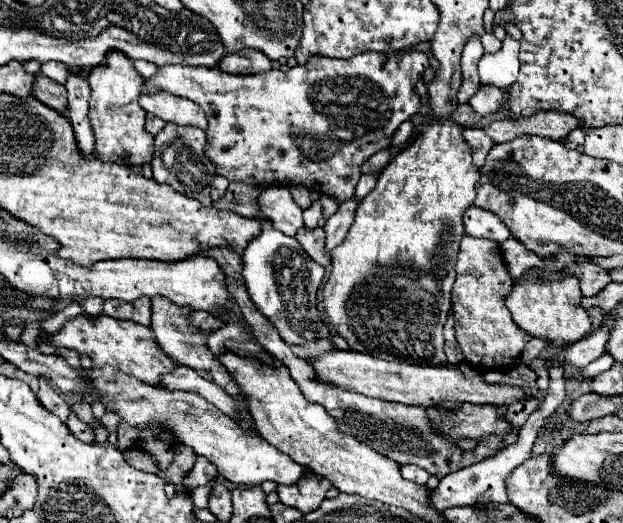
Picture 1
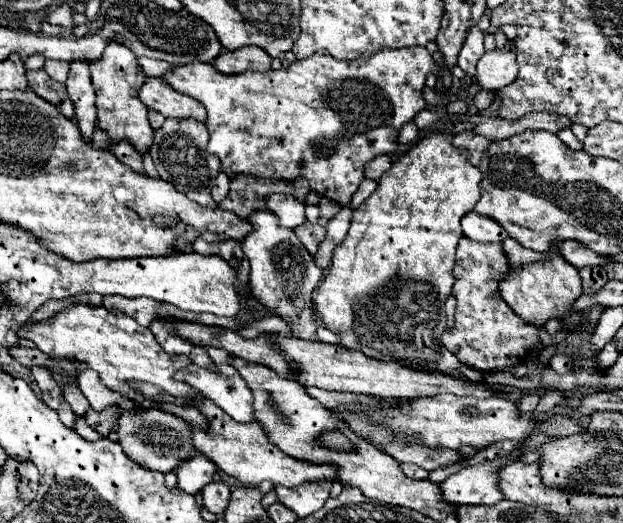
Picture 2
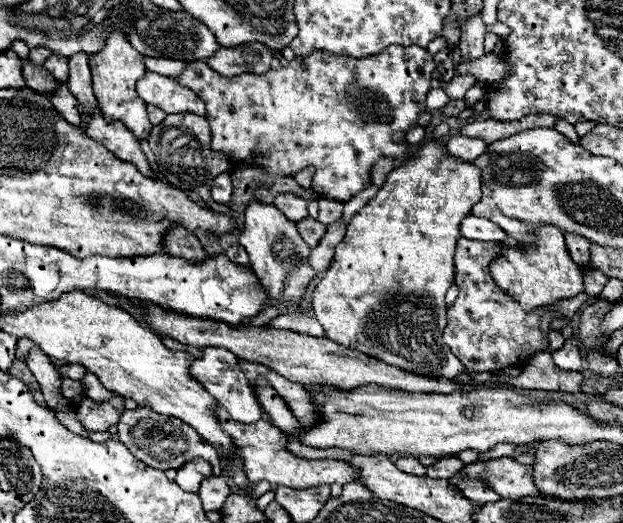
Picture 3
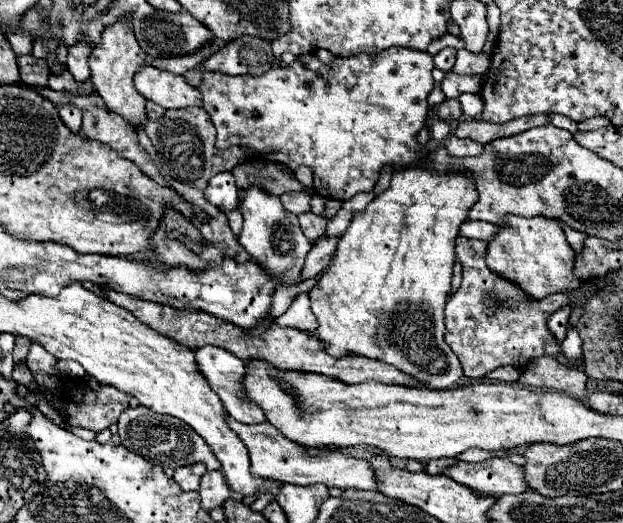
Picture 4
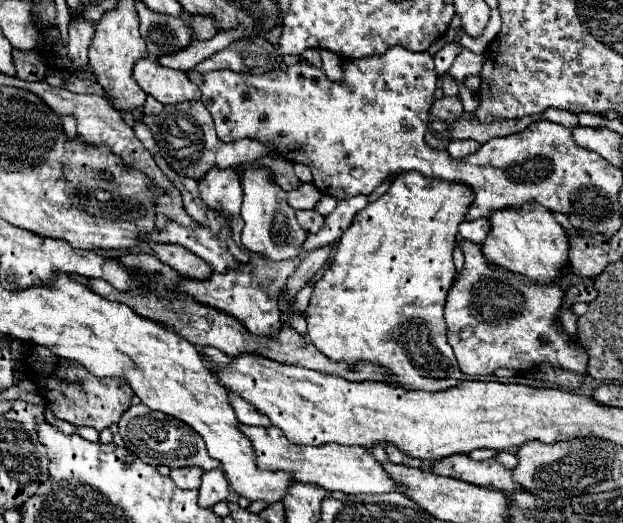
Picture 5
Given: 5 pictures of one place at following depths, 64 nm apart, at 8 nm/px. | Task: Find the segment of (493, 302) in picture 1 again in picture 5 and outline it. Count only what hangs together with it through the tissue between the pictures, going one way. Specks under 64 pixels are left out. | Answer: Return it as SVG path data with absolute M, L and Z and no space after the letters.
M462 242L462 252L466 262L448 292L446 312L444 312L448 324L448 342L456 354L460 370L470 378L490 378L498 368L508 368L520 374L546 364L552 368L562 368L586 376L588 354L584 352L584 348L578 346L578 342L574 342L568 336L562 324L556 322L558 308L564 300L564 290L560 290L560 286L556 284L536 284L526 276L490 264L478 244Z

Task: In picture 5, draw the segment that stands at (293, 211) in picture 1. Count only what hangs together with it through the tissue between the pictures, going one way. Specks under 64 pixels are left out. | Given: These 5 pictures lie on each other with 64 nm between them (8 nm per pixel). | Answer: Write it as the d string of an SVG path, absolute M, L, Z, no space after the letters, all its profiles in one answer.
M304 182L300 184L300 188L288 192L288 204L292 204L292 208L296 210L314 208L318 200L320 200L320 190L310 182Z

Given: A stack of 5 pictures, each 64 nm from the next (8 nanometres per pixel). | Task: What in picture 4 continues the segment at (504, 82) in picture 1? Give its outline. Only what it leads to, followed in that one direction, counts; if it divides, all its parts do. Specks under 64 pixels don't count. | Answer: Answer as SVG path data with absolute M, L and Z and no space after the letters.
M466 48L458 50L456 56L456 64L454 64L454 72L456 74L476 74L482 76L484 72L488 72L490 68L490 56L480 52L480 56L472 56L472 52L468 52Z

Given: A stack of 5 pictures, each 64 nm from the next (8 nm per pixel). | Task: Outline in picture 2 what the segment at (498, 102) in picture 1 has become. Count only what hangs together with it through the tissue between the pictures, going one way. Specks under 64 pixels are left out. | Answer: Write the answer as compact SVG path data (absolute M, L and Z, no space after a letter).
M482 90L482 92L474 98L476 108L478 108L478 110L486 110L486 108L492 104L494 96L496 96L496 92L492 92L492 90Z

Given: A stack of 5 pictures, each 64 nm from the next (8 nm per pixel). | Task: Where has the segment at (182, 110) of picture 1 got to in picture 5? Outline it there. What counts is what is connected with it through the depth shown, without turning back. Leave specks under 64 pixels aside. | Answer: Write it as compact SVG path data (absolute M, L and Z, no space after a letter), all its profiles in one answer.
M144 58L136 62L134 80L140 88L160 100L162 104L178 104L184 100L200 100L200 88L188 80L186 72L176 72L172 68L164 68L156 64L152 58Z

